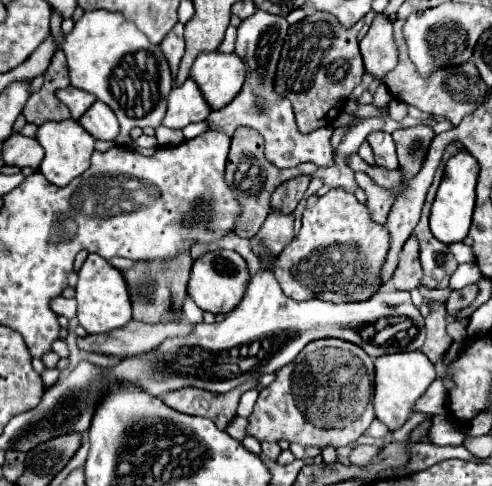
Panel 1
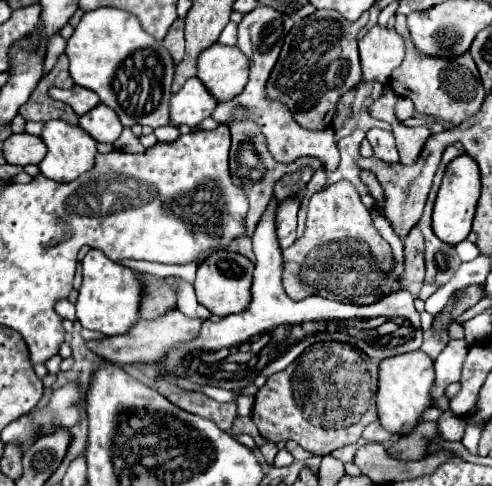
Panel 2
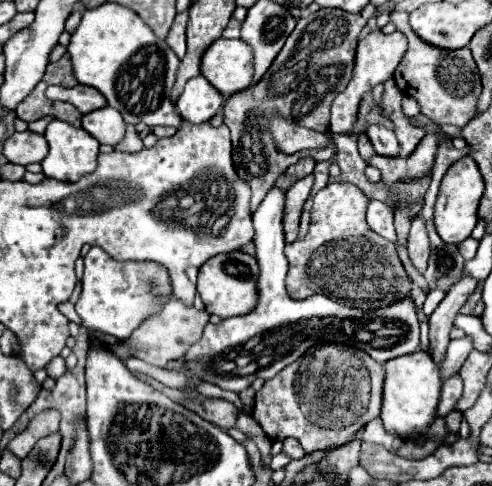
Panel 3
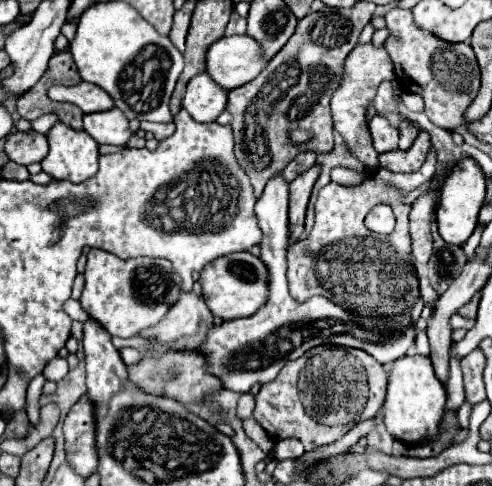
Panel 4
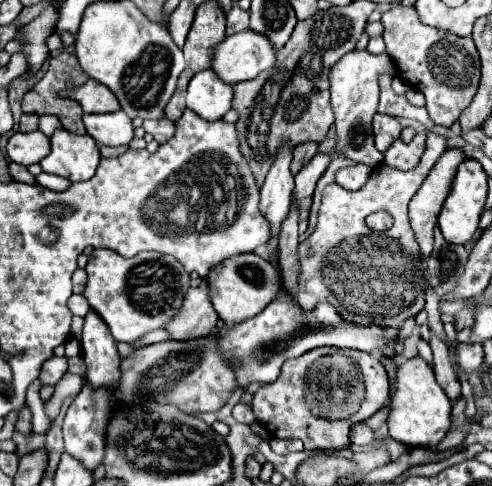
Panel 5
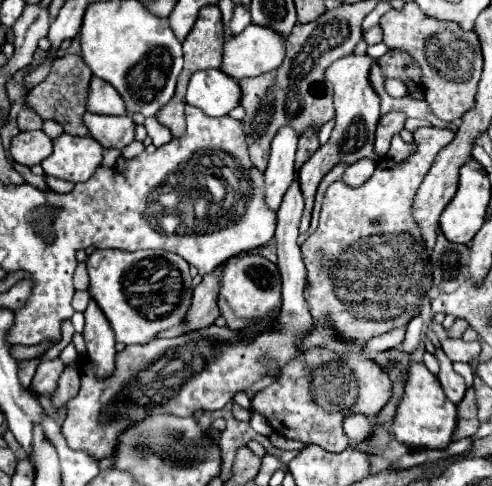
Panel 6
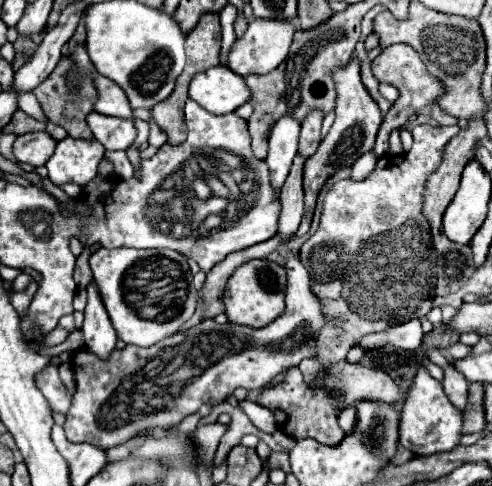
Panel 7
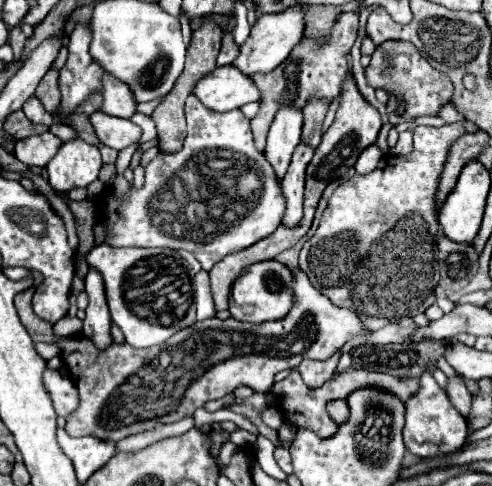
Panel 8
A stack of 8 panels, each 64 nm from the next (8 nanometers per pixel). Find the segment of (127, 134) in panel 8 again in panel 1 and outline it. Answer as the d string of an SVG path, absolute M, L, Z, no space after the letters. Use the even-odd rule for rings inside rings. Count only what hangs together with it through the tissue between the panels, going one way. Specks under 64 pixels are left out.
M96 100L80 118L80 124L96 138L96 140L114 140L120 132L116 114L100 100Z

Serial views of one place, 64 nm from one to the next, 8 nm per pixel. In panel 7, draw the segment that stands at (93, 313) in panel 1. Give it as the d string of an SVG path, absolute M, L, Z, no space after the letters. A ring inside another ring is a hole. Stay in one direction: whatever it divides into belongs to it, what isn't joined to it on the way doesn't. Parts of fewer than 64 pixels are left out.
M98 248L90 256L94 284L120 340L134 346L152 346L180 330L196 310L196 288L188 260L174 250Z

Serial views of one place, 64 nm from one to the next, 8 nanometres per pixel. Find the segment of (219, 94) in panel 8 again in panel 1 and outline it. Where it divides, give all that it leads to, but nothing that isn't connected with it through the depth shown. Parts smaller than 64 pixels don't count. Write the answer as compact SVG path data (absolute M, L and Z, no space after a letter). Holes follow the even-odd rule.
M188 78L182 86L172 88L168 96L168 110L162 120L168 128L184 128L192 122L202 122L210 114L206 100L202 100L202 92Z

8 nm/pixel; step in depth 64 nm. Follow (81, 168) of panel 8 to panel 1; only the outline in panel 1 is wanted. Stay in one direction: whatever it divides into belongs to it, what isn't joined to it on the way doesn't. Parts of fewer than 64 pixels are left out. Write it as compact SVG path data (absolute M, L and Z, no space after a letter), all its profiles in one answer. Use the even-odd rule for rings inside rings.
M62 120L62 122L44 122L38 126L36 140L44 148L46 156L40 164L40 172L56 186L68 186L70 180L80 176L90 166L90 156L94 152L94 138L76 122L76 120Z

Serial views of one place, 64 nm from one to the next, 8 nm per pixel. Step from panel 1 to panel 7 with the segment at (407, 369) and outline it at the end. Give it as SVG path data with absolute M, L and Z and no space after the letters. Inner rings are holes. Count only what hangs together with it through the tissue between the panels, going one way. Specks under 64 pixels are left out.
M420 366L416 370L416 376L412 380L412 386L408 390L408 396L406 396L402 412L400 412L400 424L398 424L400 444L416 456L448 452L448 450L456 448L462 438L460 426L462 426L460 410L444 396L442 384L438 380L434 380L424 366Z

